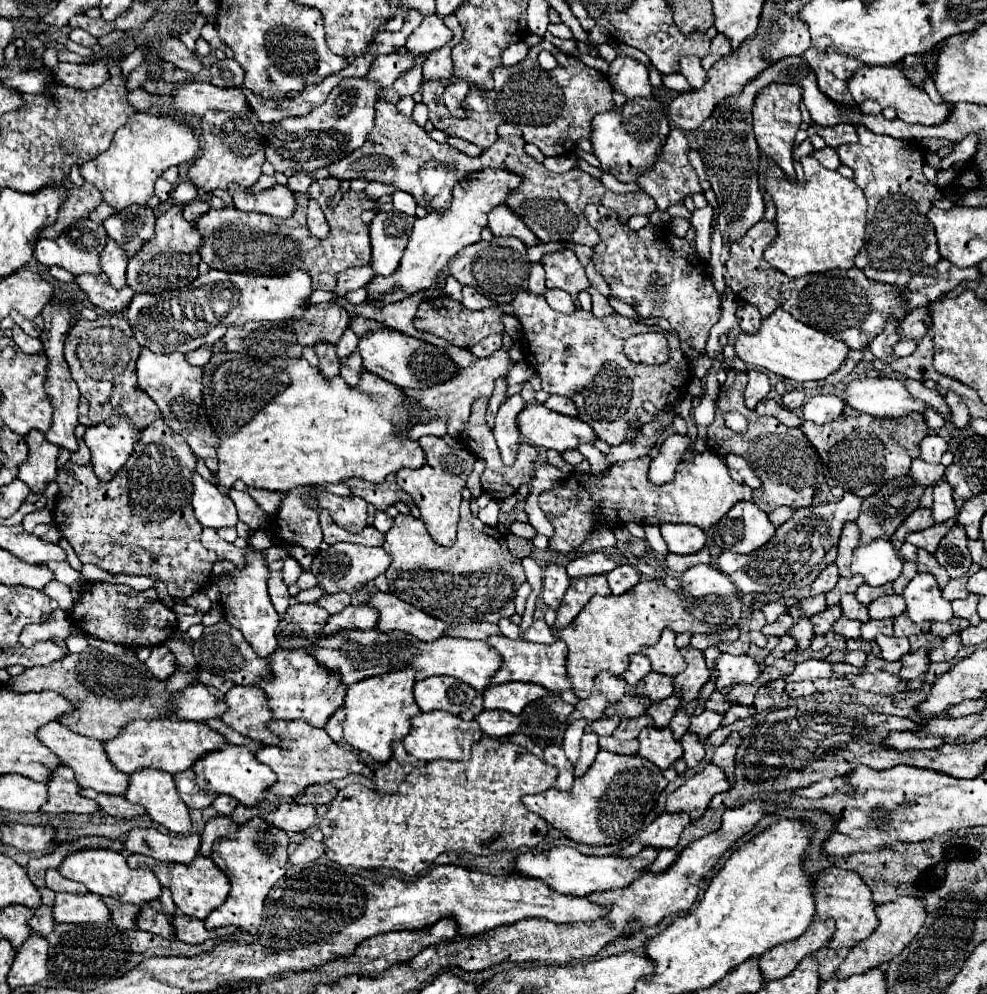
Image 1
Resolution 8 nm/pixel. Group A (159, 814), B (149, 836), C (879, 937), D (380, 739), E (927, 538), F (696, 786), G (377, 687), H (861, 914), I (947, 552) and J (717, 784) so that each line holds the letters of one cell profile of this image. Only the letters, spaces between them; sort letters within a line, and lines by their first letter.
A
B
C
D G
E
F J
H
I

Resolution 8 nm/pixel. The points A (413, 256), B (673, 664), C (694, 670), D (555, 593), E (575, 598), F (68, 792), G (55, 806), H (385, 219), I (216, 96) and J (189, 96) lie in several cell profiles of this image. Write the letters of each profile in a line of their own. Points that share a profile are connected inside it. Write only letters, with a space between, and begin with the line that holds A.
A
B
C
D
E
F G
H
I J

